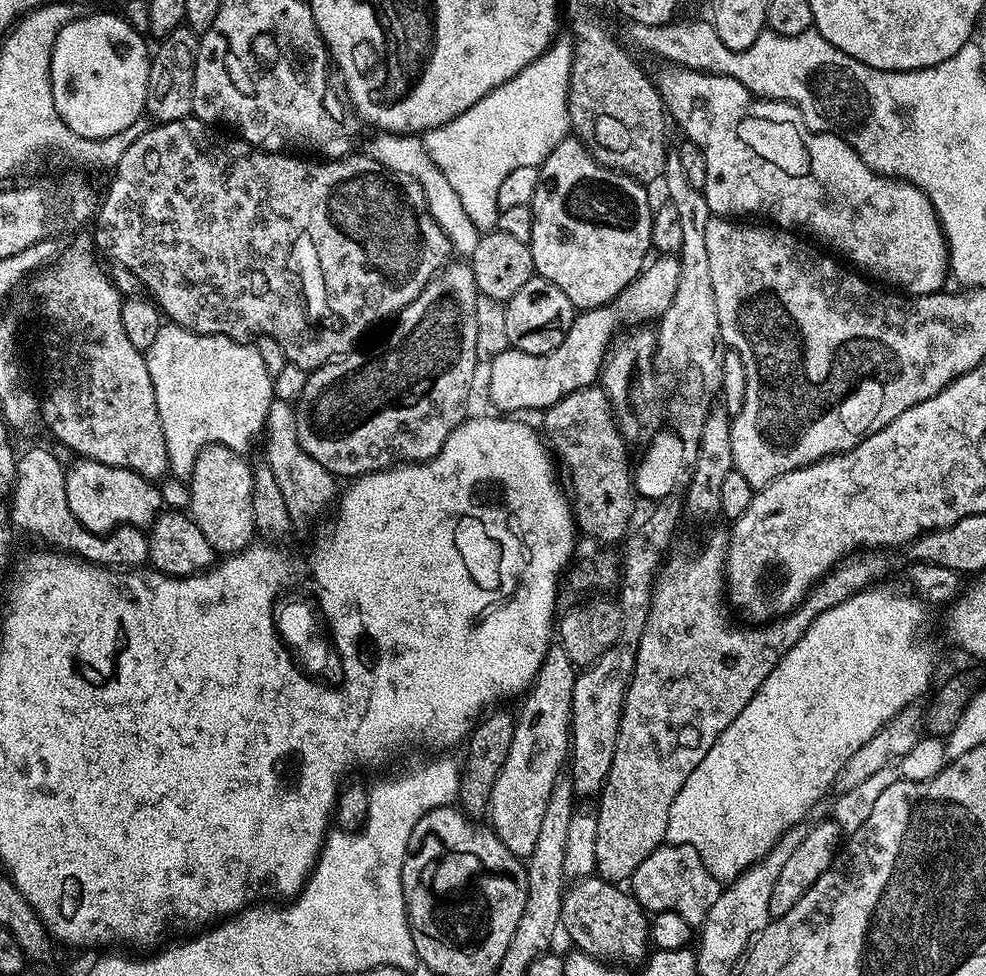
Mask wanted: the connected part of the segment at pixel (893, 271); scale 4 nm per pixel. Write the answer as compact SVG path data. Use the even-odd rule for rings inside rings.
M664 66L654 83L660 89L667 115L680 123L688 135L685 137L697 144L706 158L706 186L702 191L712 214L732 218L735 212L761 212L781 229L799 229L801 233L809 232L804 233L809 237L817 236L833 248L833 253L841 252L836 254L861 273L877 276L888 283L885 285L910 296L930 295L945 287L944 279L950 276L948 244L934 206L922 189L875 172L841 136L811 132L795 104L754 96L742 82L729 76Z

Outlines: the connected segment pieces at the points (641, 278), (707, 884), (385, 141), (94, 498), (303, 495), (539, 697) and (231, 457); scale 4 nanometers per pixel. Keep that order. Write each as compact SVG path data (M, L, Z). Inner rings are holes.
M660 254L655 258L657 260L653 259L644 267L612 303L600 308L586 308L577 314L574 326L570 326L570 334L566 334L566 342L562 342L558 350L550 350L550 354L522 354L522 350L509 347L495 356L487 365L488 396L496 407L493 409L500 414L539 413L566 398L566 394L593 387L601 379L604 362L614 344L612 335L616 328L623 324L644 326L647 320L659 321L674 299L679 282L679 255Z
M667 842L655 848L644 859L642 866L634 870L630 878L630 892L640 903L645 913L673 912L682 914L686 922L693 926L703 925L706 914L714 902L718 902L722 891L721 881L715 880L706 870L698 850L689 844L669 844Z
M377 131L375 135L376 137L369 142L368 148L366 148L369 158L397 177L415 180L416 185L422 190L424 201L428 204L428 212L434 218L434 222L438 222L442 234L446 234L446 238L452 244L453 253L461 252L464 255L461 257L471 257L474 246L478 246L482 233L476 229L474 222L470 222L470 217L462 207L458 194L454 194L450 182L446 182L446 174L442 174L442 170L438 170L438 166L434 166L430 154L426 154L423 139L419 135L402 132Z
M83 458L73 461L72 465L67 465L64 474L66 502L70 506L70 514L74 514L74 518L78 518L86 530L103 534L121 528L124 524L147 529L154 517L162 511L159 487L134 474L134 470L106 466L102 462Z
M275 398L272 400L270 410L267 411L265 438L264 461L280 488L288 516L293 525L300 527L320 515L324 506L328 505L332 498L335 499L337 479L320 462L315 462L314 458L310 458L302 450L297 441L295 409L289 401Z
M560 646L549 647L546 658L536 675L536 681L523 697L510 754L492 784L487 811L492 812L490 827L496 837L516 856L526 858L538 842L542 813L550 802L550 790L562 775L570 756L570 729L572 726L572 695L578 668Z
M207 444L198 454L194 470L186 481L190 492L187 511L217 554L242 552L254 540L251 516L253 465L247 464L244 458L232 448Z

